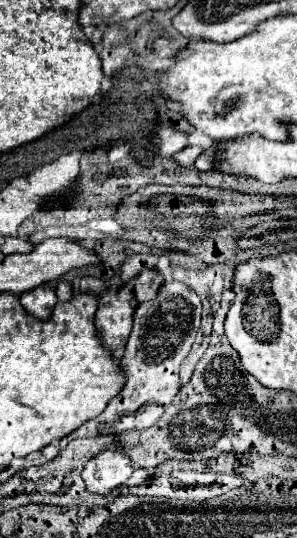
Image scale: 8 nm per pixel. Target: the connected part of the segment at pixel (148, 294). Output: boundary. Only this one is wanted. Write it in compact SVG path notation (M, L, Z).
M142 270L138 276L136 276L136 282L134 282L134 298L138 304L142 304L144 300L152 300L152 296L156 296L158 288L162 284L162 278L160 278L160 272L158 270Z

